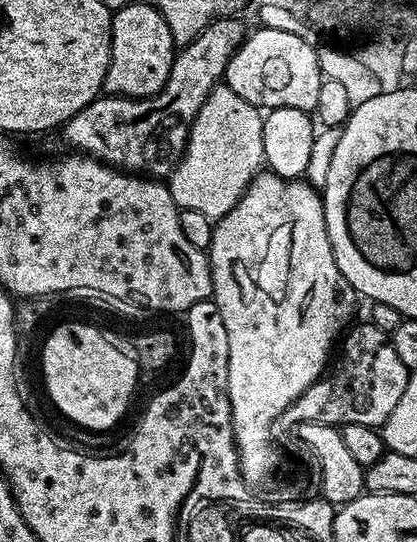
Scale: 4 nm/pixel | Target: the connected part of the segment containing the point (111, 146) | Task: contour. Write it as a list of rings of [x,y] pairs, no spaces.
[[[218,18],[208,24],[190,44],[184,45],[176,53],[173,68],[169,71],[169,80],[154,96],[114,96],[102,94],[92,100],[79,114],[75,114],[63,126],[65,140],[70,149],[95,160],[104,160],[114,168],[134,174],[144,174],[149,178],[168,178],[177,167],[181,156],[185,152],[185,143],[189,140],[189,128],[193,119],[199,114],[203,102],[208,98],[210,90],[224,77],[225,67],[234,52],[241,47],[243,31],[241,24],[235,18]]]

